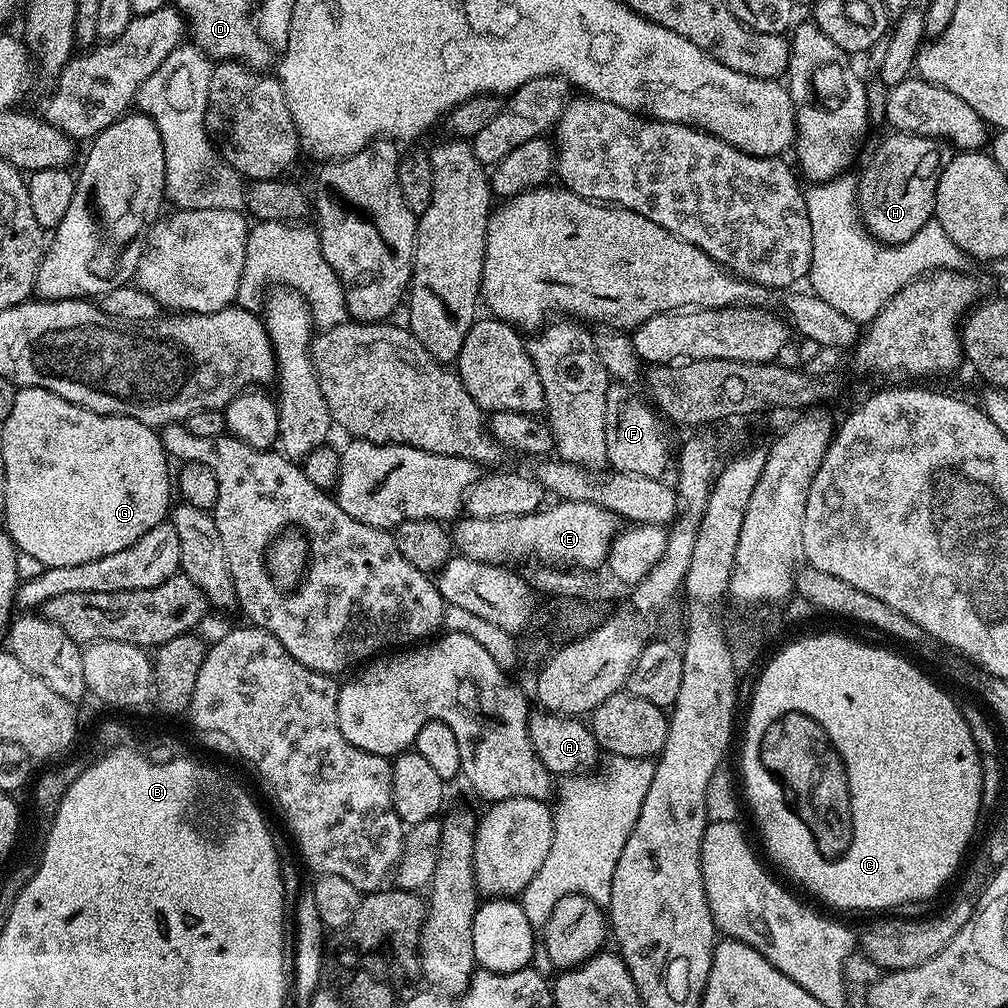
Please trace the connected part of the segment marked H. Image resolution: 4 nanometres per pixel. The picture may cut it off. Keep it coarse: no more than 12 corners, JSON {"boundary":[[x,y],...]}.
{"boundary":[[893,131],[859,173],[856,203],[884,244],[936,210],[954,149]]}

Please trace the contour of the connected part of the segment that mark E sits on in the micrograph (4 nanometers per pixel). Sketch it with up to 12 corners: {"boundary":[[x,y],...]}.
{"boundary":[[561,500],[510,518],[465,515],[455,551],[501,566],[601,567],[621,516]]}

